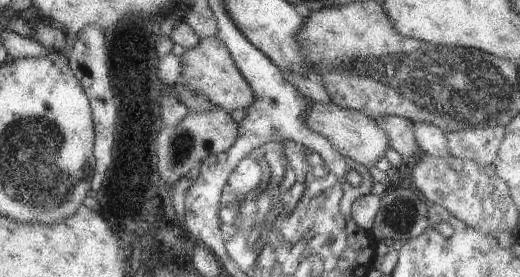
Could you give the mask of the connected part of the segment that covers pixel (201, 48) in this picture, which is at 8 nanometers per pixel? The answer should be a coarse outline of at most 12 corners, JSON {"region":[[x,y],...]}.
{"region":[[216,36],[179,59],[178,80],[230,113],[254,101]]}

